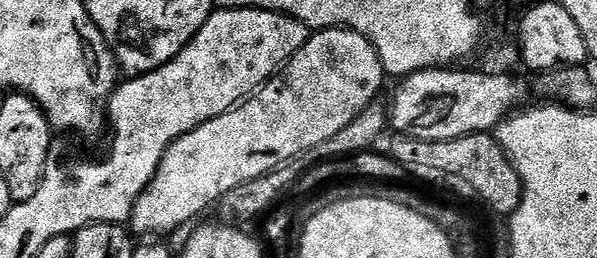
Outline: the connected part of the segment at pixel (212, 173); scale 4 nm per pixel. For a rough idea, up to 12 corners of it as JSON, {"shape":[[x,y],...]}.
{"shape":[[312,32],[242,105],[181,135],[133,207],[159,239],[333,139],[385,74]]}

